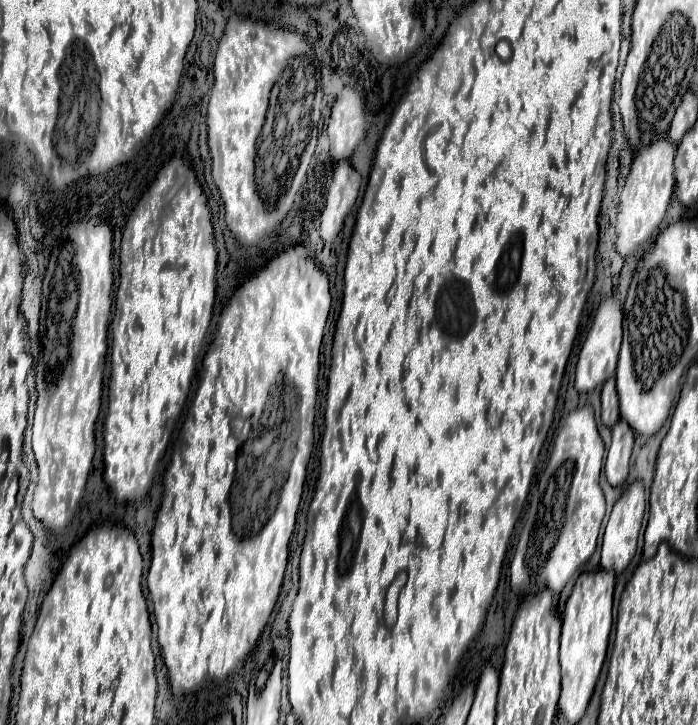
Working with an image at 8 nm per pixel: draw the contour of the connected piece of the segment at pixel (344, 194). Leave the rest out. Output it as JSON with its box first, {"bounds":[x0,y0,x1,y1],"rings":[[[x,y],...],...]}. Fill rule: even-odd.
{"bounds":[320,161,360,241],"rings":[[[340,161],[334,169],[334,179],[328,191],[326,207],[322,211],[320,235],[324,241],[334,241],[342,231],[346,215],[352,211],[360,191],[360,173],[350,161]]]}

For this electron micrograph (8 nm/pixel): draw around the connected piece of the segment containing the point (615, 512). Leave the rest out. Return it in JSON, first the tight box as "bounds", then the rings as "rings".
{"bounds":[602,481,644,575],"rings":[[[636,481],[624,491],[612,509],[602,545],[602,569],[610,569],[620,575],[628,567],[636,553],[644,507],[644,485]]]}

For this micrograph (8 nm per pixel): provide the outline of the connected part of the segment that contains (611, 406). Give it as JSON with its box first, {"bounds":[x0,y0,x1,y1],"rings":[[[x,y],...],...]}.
{"bounds":[602,377,620,427],"rings":[[[610,377],[602,387],[602,423],[606,427],[614,427],[618,419],[620,419],[620,411],[618,411],[616,377]]]}

